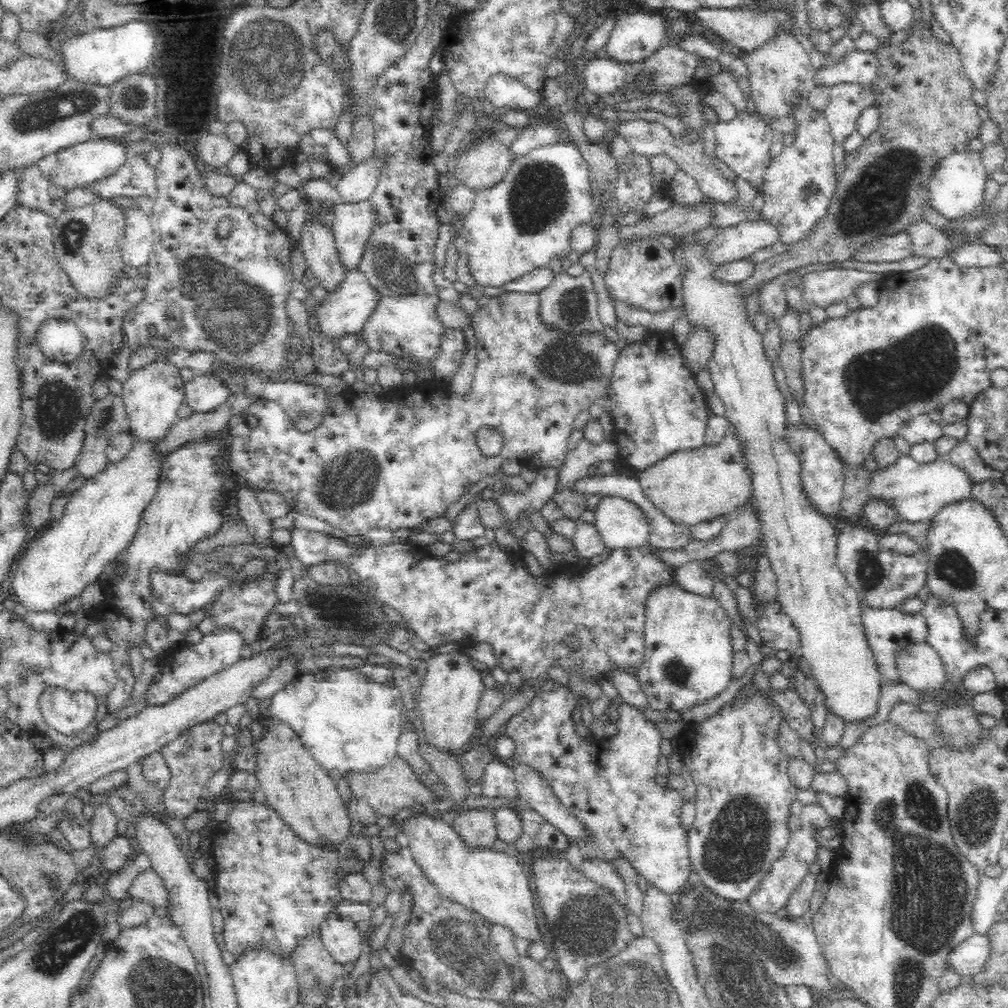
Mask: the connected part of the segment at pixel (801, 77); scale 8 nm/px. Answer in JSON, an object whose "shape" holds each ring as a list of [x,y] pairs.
{"shape":[[[780,32],[778,38],[770,40],[762,48],[752,52],[744,52],[741,58],[746,64],[748,80],[755,111],[765,122],[774,122],[782,118],[790,118],[800,102],[807,100],[810,91],[816,87],[814,68],[806,50],[794,36]]]}

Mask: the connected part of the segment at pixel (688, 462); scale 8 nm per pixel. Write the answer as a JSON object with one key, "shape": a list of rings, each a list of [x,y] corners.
{"shape":[[[726,430],[724,442],[679,450],[651,468],[635,472],[646,496],[670,520],[694,526],[732,513],[752,497],[752,474],[738,447],[736,433]]]}

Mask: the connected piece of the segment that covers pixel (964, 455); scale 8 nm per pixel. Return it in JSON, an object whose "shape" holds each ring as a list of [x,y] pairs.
{"shape":[[[960,440],[958,442],[946,460],[948,460],[950,465],[954,466],[954,469],[962,471],[972,484],[990,478],[998,480],[1002,478],[1002,473],[988,471],[988,467],[986,467],[986,464],[982,463],[976,450],[965,440]]]}

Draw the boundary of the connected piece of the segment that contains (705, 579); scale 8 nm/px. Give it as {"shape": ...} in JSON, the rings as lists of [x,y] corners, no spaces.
{"shape":[[[700,559],[698,561],[686,561],[686,564],[675,568],[674,582],[690,594],[704,598],[713,596],[714,580],[710,577],[710,573],[702,567]]]}

